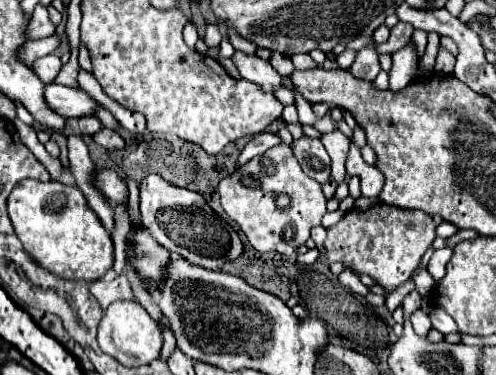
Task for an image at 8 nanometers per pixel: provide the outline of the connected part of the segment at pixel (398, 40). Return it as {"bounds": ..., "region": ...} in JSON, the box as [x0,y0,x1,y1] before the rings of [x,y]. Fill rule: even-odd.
{"bounds":[376,22,414,54],"region":[[[398,22],[390,32],[392,32],[390,34],[390,40],[386,44],[376,44],[378,54],[392,54],[392,52],[400,50],[402,46],[406,46],[410,42],[410,36],[412,36],[414,28],[412,28],[412,24]]]}

